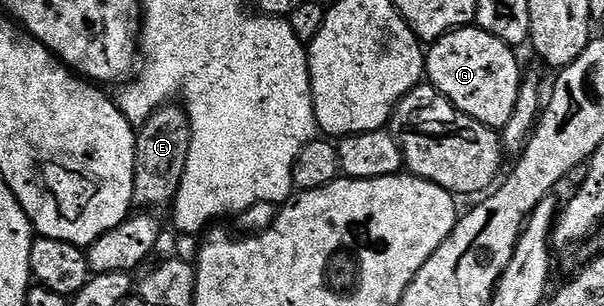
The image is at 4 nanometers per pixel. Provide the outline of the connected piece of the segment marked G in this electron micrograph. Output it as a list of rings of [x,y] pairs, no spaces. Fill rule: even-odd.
[[[477,26],[459,28],[433,41],[426,52],[426,76],[442,95],[464,114],[476,118],[495,130],[506,127],[512,110],[516,110],[518,92],[522,89],[524,73],[518,69],[515,49],[500,42]]]

